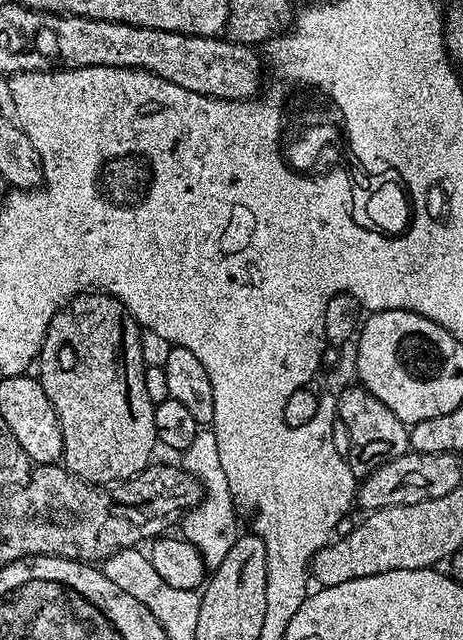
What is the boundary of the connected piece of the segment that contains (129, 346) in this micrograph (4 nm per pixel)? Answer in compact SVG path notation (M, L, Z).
M91 290L75 296L55 314L38 352L36 378L44 394L48 394L52 410L56 410L64 438L61 463L86 484L101 486L127 480L140 474L155 459L154 448L159 447L155 404L148 398L148 389L144 386L148 364L142 361L142 336L143 329L116 297Z

